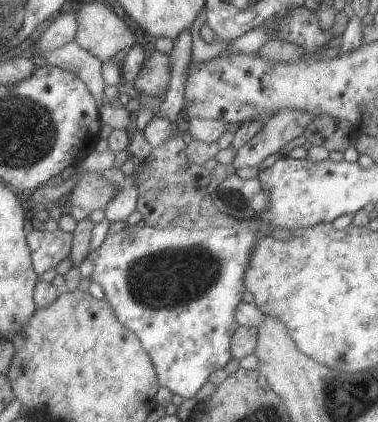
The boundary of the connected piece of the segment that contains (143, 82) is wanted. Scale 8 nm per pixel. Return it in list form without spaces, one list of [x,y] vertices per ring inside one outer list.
[[[155,50],[139,73],[135,89],[138,93],[162,97],[161,104],[167,97],[171,85],[171,55]]]

